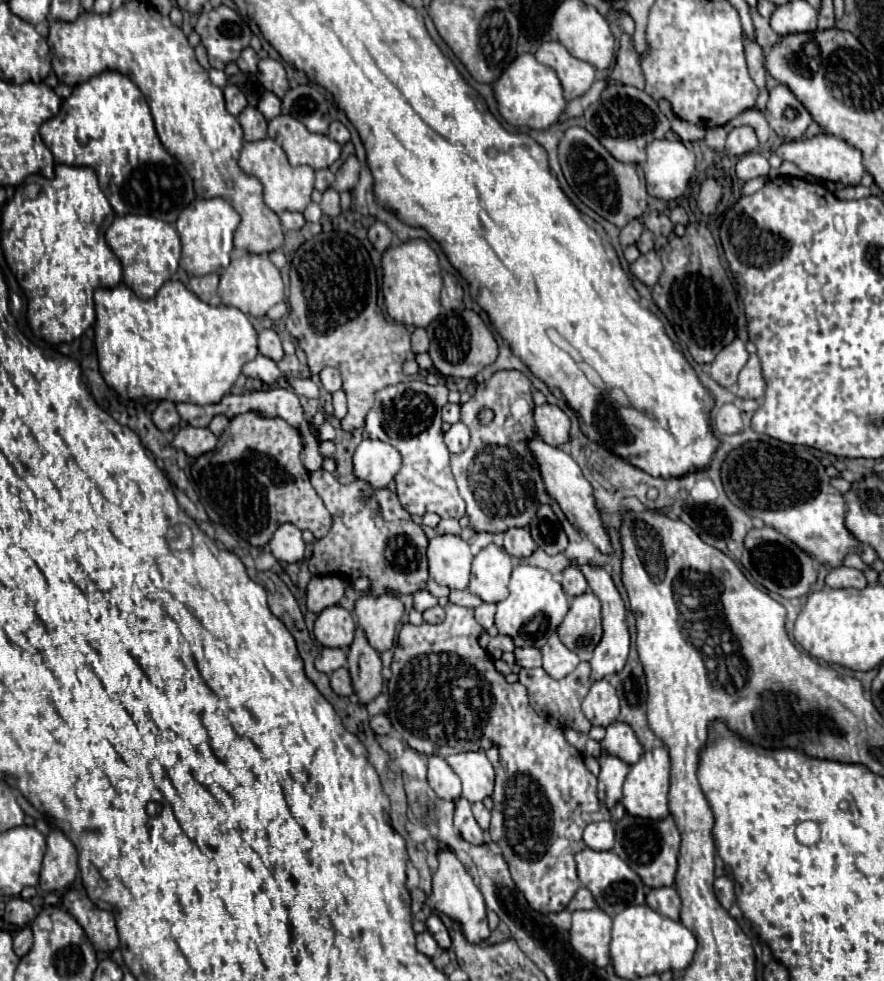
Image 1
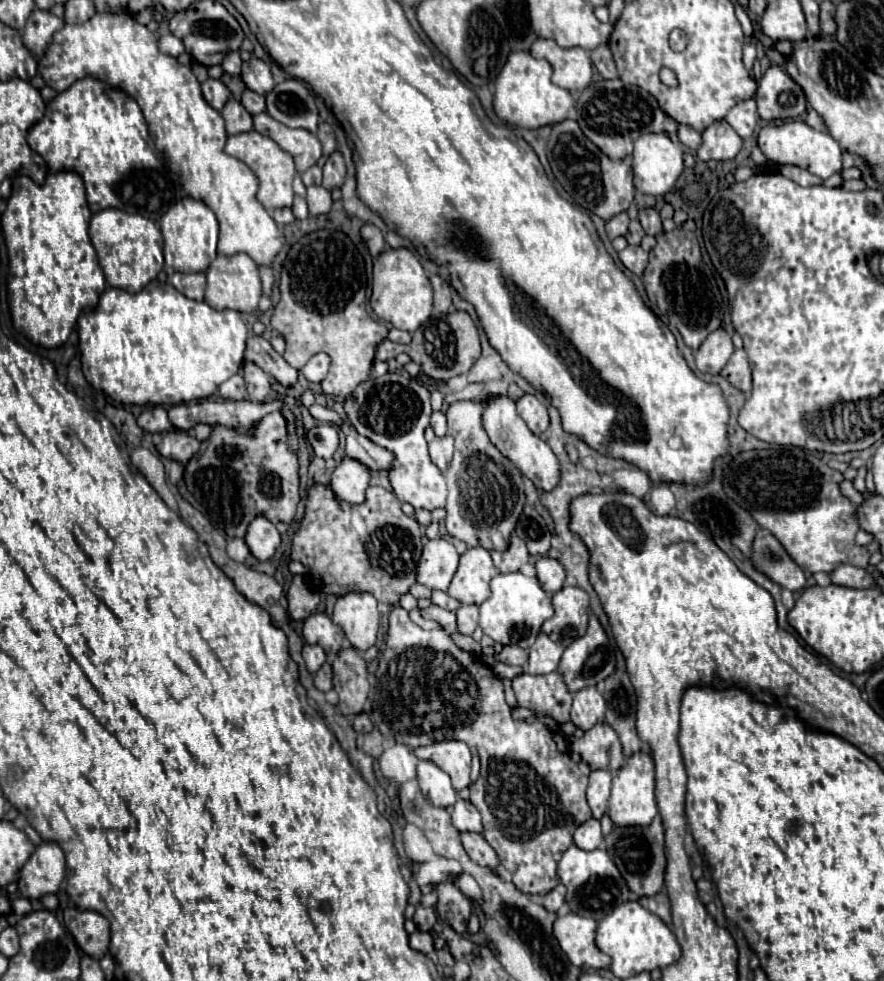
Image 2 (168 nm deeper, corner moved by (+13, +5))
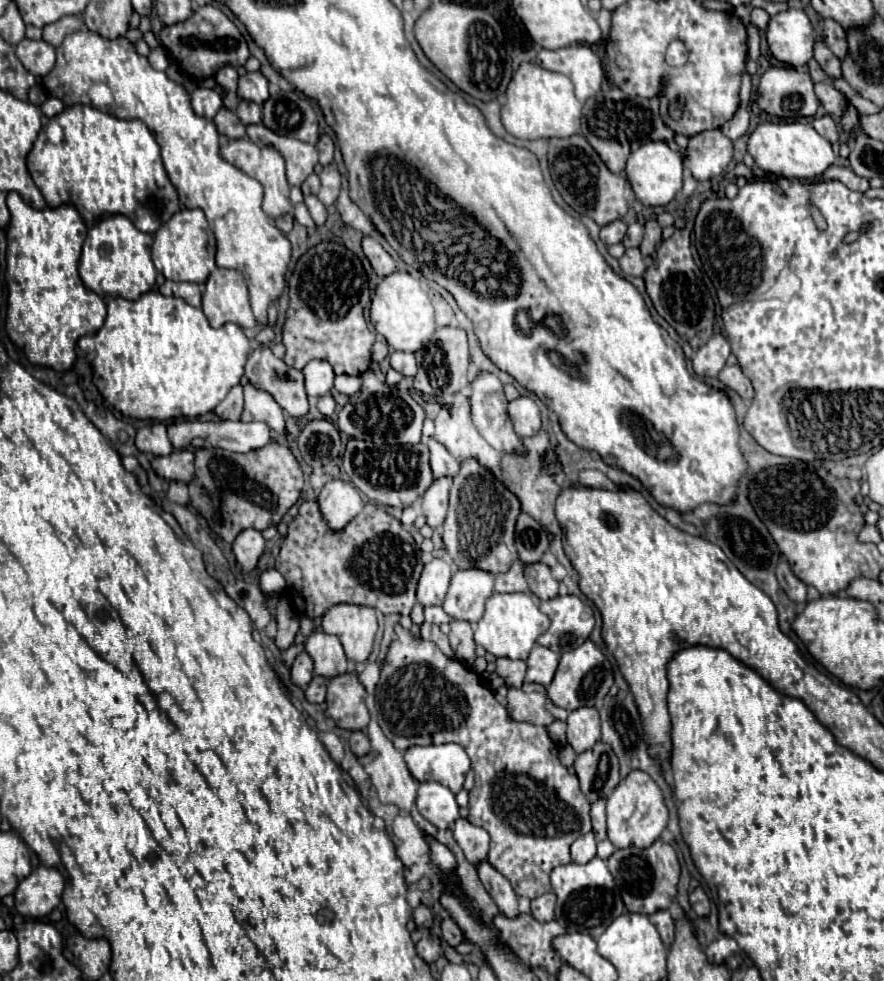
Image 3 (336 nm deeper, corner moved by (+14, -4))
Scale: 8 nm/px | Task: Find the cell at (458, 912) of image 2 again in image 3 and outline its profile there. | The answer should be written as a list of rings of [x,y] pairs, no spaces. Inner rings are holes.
[[[446,916],[446,918],[444,918],[444,922],[442,922],[442,936],[444,936],[444,940],[446,940],[450,946],[458,946],[460,940],[464,938],[464,936],[462,936],[462,930],[458,928],[458,924],[454,922],[452,916]]]

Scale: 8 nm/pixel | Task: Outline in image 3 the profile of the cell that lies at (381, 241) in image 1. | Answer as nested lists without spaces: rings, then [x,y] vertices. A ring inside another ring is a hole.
[[[364,236],[364,238],[362,238],[362,250],[364,250],[366,258],[370,260],[374,272],[376,272],[380,278],[384,278],[384,276],[388,276],[388,274],[392,274],[392,272],[396,270],[396,264],[394,264],[392,256],[390,256],[374,238]]]

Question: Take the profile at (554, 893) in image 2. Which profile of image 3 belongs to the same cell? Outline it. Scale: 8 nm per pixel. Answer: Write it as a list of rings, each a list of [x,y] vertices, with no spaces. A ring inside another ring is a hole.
[[[548,892],[540,898],[534,898],[532,900],[532,916],[538,922],[550,922],[554,918],[554,906],[556,906],[554,892]]]

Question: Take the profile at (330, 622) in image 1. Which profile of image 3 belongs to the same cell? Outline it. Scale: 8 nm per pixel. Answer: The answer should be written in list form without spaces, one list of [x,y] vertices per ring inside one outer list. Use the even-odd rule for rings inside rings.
[[[314,630],[306,640],[306,652],[314,660],[314,672],[324,678],[334,678],[346,672],[348,660],[338,636]]]

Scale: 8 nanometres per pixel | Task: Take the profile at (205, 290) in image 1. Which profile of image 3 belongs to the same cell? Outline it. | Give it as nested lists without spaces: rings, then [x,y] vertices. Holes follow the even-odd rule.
[[[172,284],[172,294],[174,296],[180,296],[188,304],[194,304],[196,308],[200,308],[202,292],[200,292],[198,284]]]

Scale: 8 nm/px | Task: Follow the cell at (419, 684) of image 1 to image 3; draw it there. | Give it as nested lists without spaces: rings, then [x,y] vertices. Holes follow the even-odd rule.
[[[400,624],[394,626],[394,632],[396,632],[396,640],[390,644],[388,648],[388,654],[386,654],[386,660],[382,664],[382,672],[380,672],[380,682],[376,686],[376,712],[378,712],[378,724],[384,732],[384,736],[394,744],[394,748],[398,750],[408,750],[412,746],[430,746],[430,744],[444,744],[444,742],[454,742],[454,744],[460,744],[470,760],[472,760],[472,768],[476,772],[476,780],[474,780],[474,788],[470,790],[470,802],[468,802],[468,822],[474,824],[474,826],[480,826],[484,828],[488,834],[490,834],[490,852],[488,852],[488,862],[504,876],[508,878],[508,882],[512,884],[514,892],[518,896],[526,896],[530,900],[550,892],[550,872],[552,868],[556,866],[562,866],[562,864],[568,864],[570,862],[570,846],[576,838],[588,834],[592,830],[590,826],[590,816],[588,816],[588,810],[590,810],[590,802],[586,800],[586,796],[582,796],[582,790],[580,790],[580,784],[578,784],[578,778],[572,776],[558,760],[558,748],[552,744],[552,740],[548,738],[548,732],[544,726],[534,726],[534,724],[526,724],[526,722],[512,722],[506,714],[506,708],[500,706],[494,698],[494,692],[490,686],[486,686],[480,678],[480,674],[476,674],[472,668],[464,666],[460,660],[454,660],[454,658],[448,658],[434,642],[428,642],[428,640],[422,640],[422,638],[416,638],[410,630],[404,630]]]

